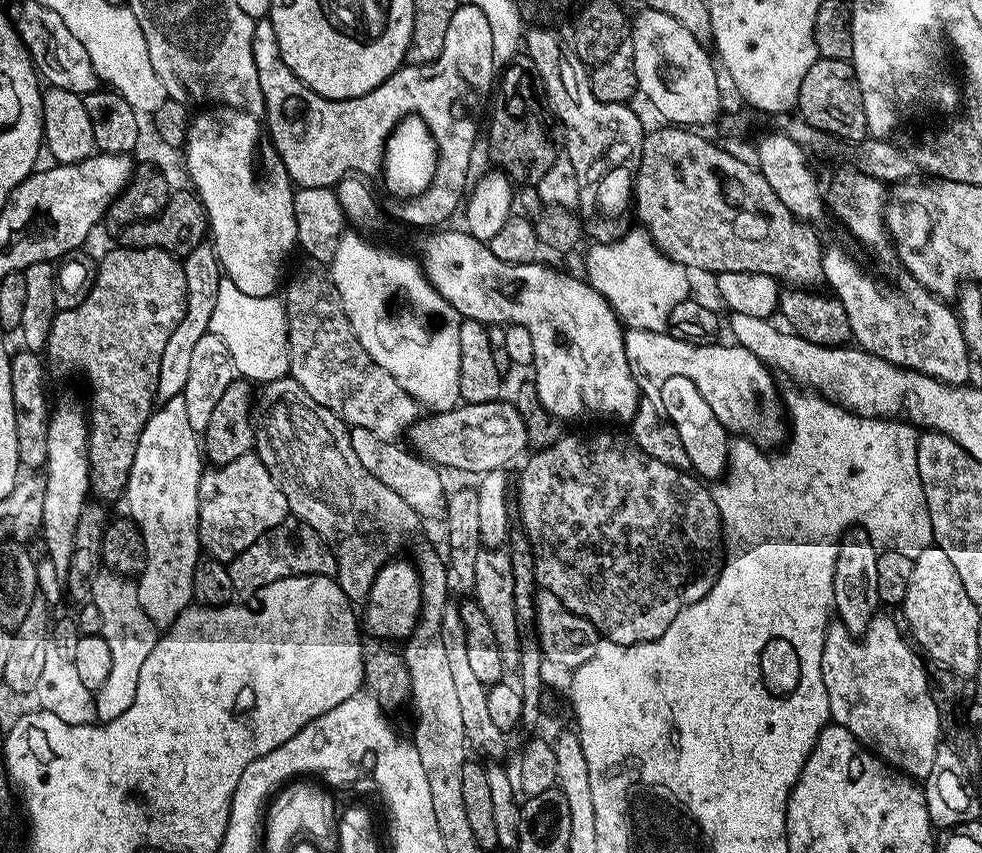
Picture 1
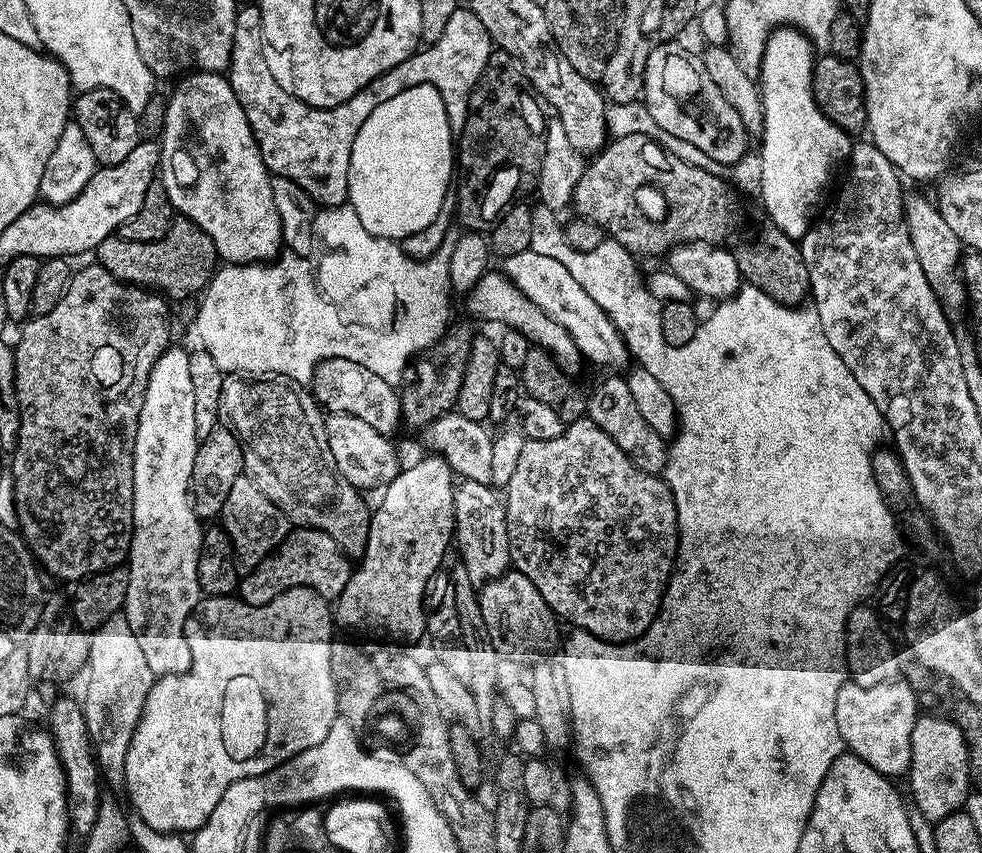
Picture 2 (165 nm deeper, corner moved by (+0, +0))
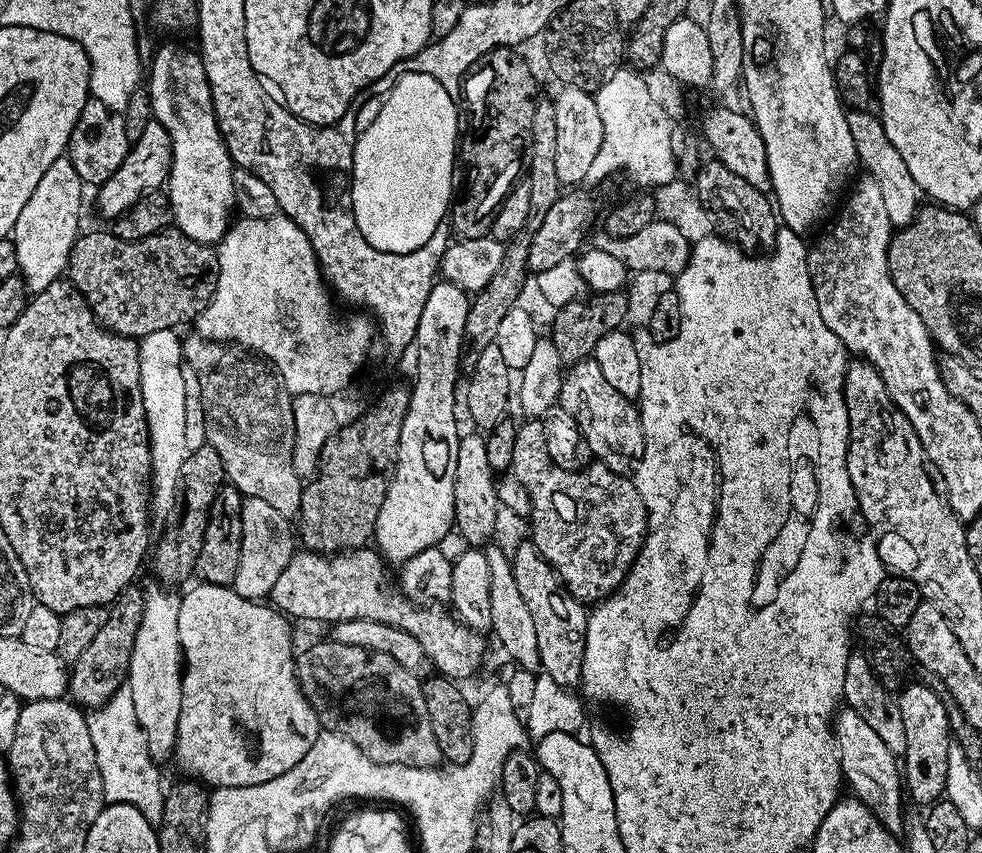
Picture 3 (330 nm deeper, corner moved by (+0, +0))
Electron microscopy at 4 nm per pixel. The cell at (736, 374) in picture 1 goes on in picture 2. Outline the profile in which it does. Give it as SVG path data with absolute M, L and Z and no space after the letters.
M532 248L522 250L522 254L510 254L503 257L502 271L518 290L522 290L538 310L545 312L550 318L554 318L560 326L566 326L566 332L574 338L581 357L592 364L601 364L604 370L620 370L620 367L628 360L629 345L620 336L619 330L609 316L604 313L578 286L578 282L562 266L562 262L549 258L547 254L538 254Z

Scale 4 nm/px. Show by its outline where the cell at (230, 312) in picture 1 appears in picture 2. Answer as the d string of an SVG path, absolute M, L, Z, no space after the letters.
M345 202L334 208L321 207L317 211L315 220L311 226L310 242L311 244L313 243L313 253L309 258L302 258L300 254L290 253L296 255L292 256L286 252L271 262L226 264L216 270L201 297L203 300L196 314L196 332L200 340L199 345L214 358L214 362L216 362L218 368L227 375L286 376L306 386L311 383L313 370L322 360L337 359L356 362L358 365L364 366L366 370L374 370L374 374L378 374L378 378L382 378L385 385L399 385L401 383L400 375L404 371L406 373L409 371L414 358L427 353L432 345L450 327L450 319L448 320L450 298L452 298L450 257L454 252L454 246L457 244L459 237L460 232L457 227L453 226L449 228L447 234L437 244L435 251L427 259L414 260L405 254L403 247L397 241L370 234L364 228L362 222L360 222L356 210L354 210L350 203Z

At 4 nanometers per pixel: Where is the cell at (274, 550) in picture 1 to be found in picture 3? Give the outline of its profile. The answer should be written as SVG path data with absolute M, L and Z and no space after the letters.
M372 546L335 554L300 550L292 555L278 582L274 582L270 604L289 618L325 620L328 626L341 620L372 619L401 628L418 638L439 675L457 682L474 675L484 660L485 637L469 628L447 607L419 608L411 604L399 587L388 585L388 572L384 568L388 569L384 557Z

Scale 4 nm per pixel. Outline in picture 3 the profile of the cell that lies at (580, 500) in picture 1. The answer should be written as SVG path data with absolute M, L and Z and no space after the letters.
M529 419L517 427L510 472L518 478L518 482L522 482L522 486L526 486L526 494L530 494L530 543L560 575L560 581L570 590L570 594L585 605L592 606L611 596L632 569L640 547L644 545L644 535L648 533L648 511L642 502L642 494L638 494L635 479L619 476L599 462L592 462L585 472L576 471L554 462L553 454L547 450L545 425L539 419Z

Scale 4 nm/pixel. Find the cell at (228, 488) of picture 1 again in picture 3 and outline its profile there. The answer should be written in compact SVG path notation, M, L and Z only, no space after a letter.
M245 496L241 499L242 510L242 558L238 558L238 574L231 587L247 600L263 601L271 597L274 582L282 575L282 570L297 551L298 544L294 539L294 528L289 517L278 514L274 506L268 505L263 498Z

